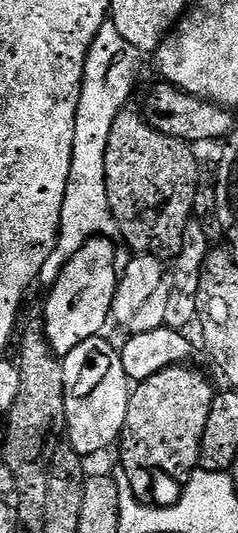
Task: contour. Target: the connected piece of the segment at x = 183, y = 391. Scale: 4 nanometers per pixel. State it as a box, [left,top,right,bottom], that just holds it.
[121,365,217,507]

